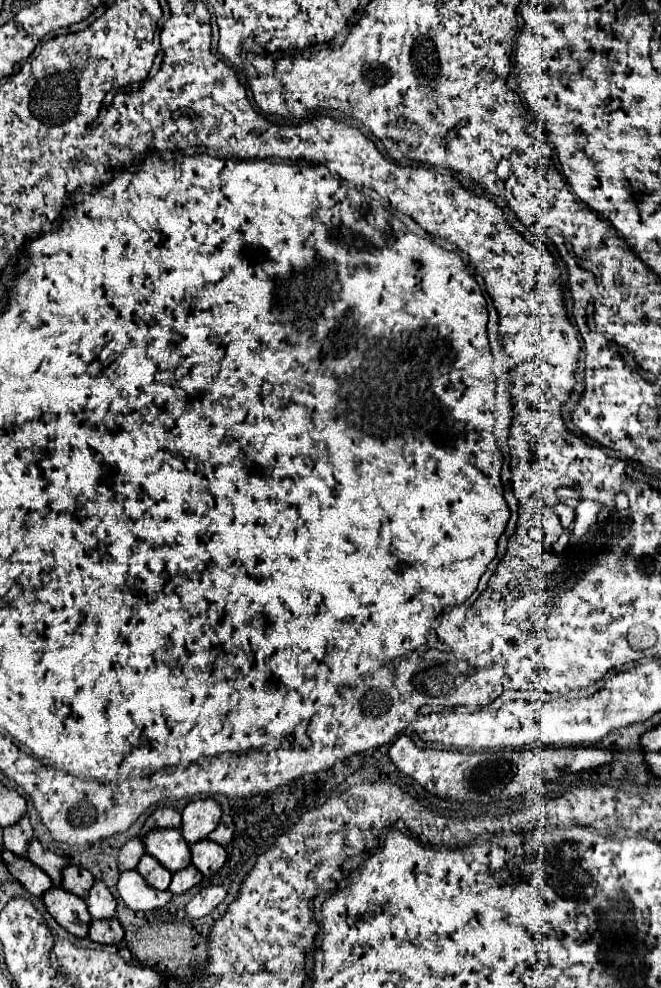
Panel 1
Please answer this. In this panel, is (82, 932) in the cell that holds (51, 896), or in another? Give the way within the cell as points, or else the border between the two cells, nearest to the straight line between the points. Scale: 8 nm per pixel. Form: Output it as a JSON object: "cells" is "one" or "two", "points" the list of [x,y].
{"cells":"one","points":[[61,907],[68,925]]}

